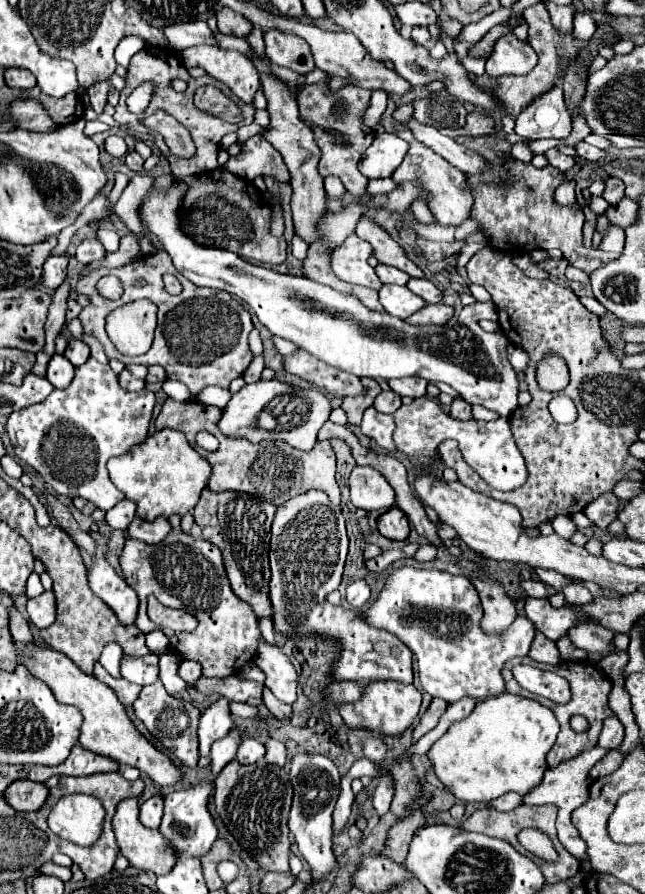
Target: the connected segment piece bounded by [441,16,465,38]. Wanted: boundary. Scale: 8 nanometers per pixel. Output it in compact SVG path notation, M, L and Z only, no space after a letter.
M449 16L441 22L441 30L443 30L445 34L449 34L451 38L453 38L453 36L457 36L463 28L465 28L465 26L463 26L461 22L457 22L455 18L449 18Z

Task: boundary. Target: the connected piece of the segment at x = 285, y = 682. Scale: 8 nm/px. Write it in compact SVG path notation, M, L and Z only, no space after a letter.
M259 638L259 648L253 662L265 672L265 686L285 704L297 700L297 674L287 656L271 646L265 638Z

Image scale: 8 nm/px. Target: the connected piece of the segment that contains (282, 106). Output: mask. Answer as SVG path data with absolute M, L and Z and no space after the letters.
M265 74L261 76L261 84L263 84L263 92L267 96L267 110L271 112L271 124L269 130L265 132L265 140L271 142L275 146L275 150L281 152L289 172L291 172L291 188L293 188L293 198L291 198L291 212L293 212L293 224L295 224L295 232L309 244L317 238L315 232L315 222L317 218L325 212L325 190L323 190L323 178L317 172L317 162L319 162L319 150L317 144L313 140L313 130L307 128L301 118L299 118L299 110L297 110L297 100L289 94L287 86Z

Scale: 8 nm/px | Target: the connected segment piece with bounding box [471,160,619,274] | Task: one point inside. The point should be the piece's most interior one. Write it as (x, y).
(522, 217)

